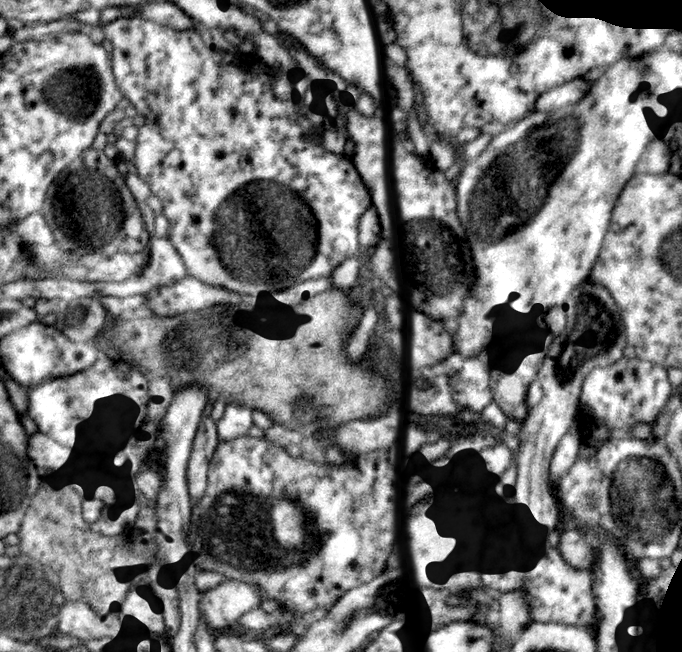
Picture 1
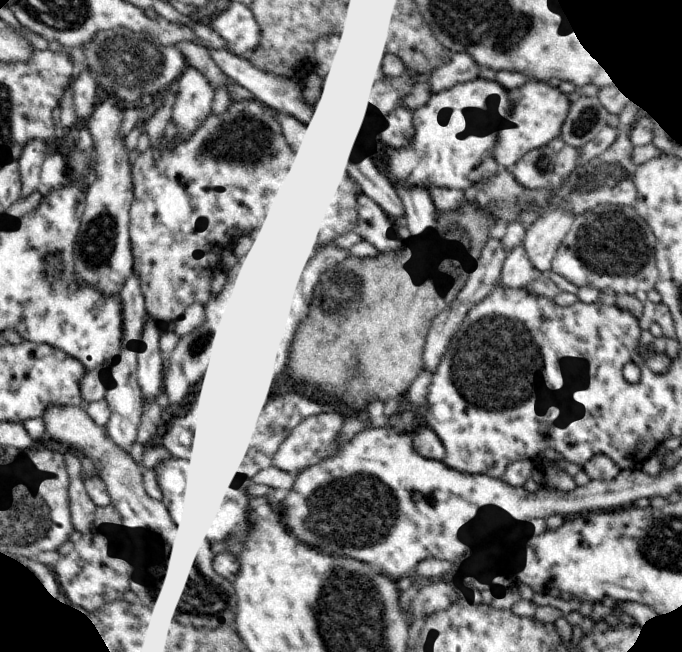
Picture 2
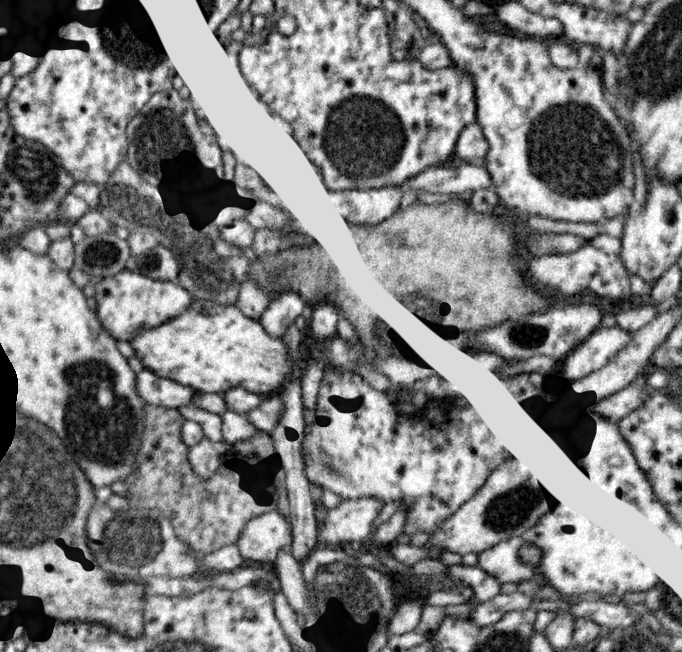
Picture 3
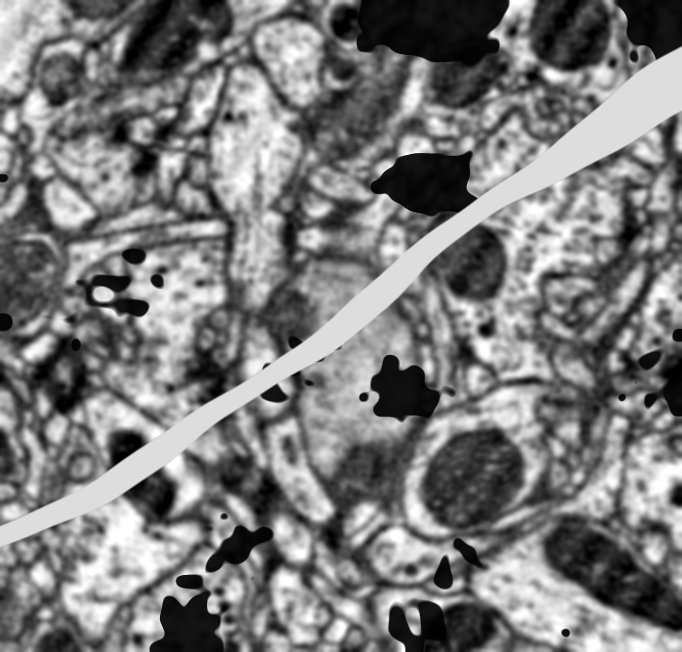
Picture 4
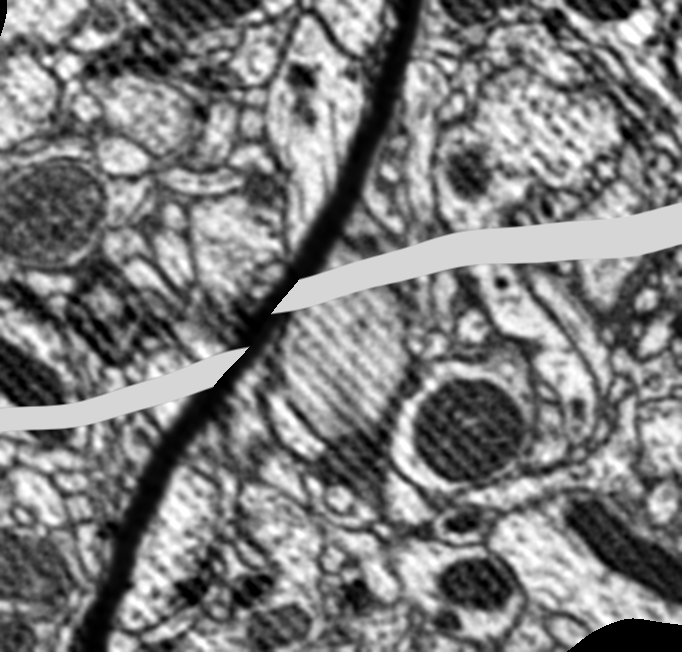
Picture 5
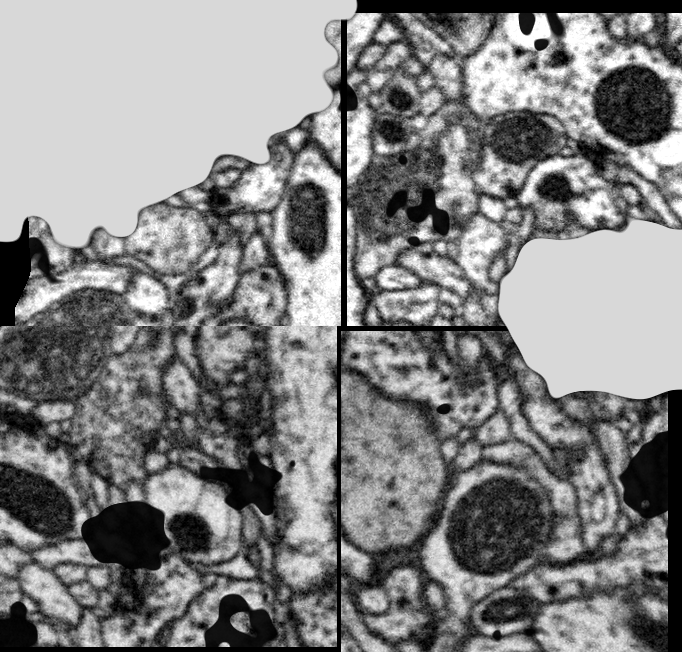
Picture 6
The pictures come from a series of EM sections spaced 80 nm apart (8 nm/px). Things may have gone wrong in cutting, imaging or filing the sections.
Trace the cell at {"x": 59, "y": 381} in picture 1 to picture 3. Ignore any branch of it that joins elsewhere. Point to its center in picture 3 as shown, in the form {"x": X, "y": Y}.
{"x": 214, "y": 346}

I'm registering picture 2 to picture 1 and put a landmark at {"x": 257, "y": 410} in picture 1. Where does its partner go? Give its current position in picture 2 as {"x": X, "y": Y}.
{"x": 372, "y": 247}

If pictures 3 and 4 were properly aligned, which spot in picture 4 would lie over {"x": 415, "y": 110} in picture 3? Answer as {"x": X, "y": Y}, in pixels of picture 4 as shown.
{"x": 504, "y": 312}

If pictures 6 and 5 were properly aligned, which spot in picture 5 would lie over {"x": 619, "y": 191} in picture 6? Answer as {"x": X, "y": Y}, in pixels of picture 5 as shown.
{"x": 580, "y": 64}

